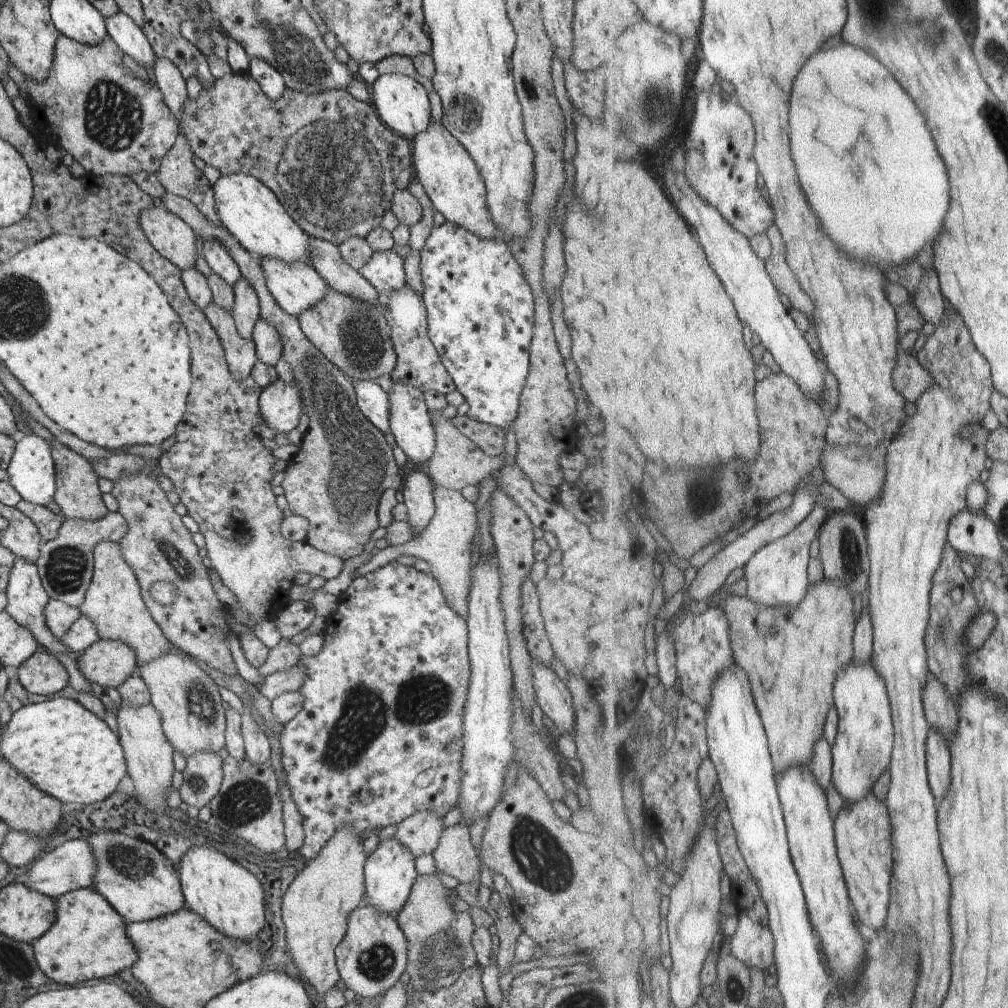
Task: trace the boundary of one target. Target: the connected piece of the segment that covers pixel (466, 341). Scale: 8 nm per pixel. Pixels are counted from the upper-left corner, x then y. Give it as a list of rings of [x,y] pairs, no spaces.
[[[447,221],[442,226],[433,227],[420,254],[425,285],[422,298],[427,311],[429,338],[457,390],[470,407],[466,415],[477,422],[508,429],[513,426],[520,410],[520,394],[528,375],[536,313],[535,296],[523,276],[522,268],[502,234],[494,239],[484,239]]]

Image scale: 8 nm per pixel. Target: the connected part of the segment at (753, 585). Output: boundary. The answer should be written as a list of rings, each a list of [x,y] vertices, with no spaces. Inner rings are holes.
[[[821,505],[794,532],[760,550],[745,568],[749,586],[747,596],[751,600],[769,607],[800,605],[807,599],[814,584],[811,580],[812,548],[814,548],[814,542],[818,536],[820,539],[823,527],[829,519],[830,510]]]

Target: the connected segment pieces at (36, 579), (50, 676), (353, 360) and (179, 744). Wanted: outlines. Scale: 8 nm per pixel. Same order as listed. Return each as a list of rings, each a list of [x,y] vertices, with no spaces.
[[[18,557],[14,562],[12,571],[9,575],[7,585],[7,606],[5,612],[19,625],[26,628],[35,638],[36,643],[45,647],[52,653],[68,653],[60,639],[55,638],[52,632],[46,627],[44,621],[44,610],[51,600],[42,585],[37,567],[34,563]]]
[[[39,651],[18,668],[18,679],[29,693],[44,696],[56,695],[69,685],[65,667],[53,654]]]
[[[332,288],[322,303],[309,309],[297,318],[300,329],[308,341],[318,348],[327,360],[330,360],[352,382],[360,380],[376,381],[379,377],[390,375],[397,364],[397,357],[390,339],[390,328],[387,326],[383,309],[379,305],[370,305],[357,299],[339,294]]]
[[[174,648],[168,655],[154,660],[137,673],[145,681],[151,704],[160,714],[164,737],[185,759],[203,751],[220,752],[225,748],[227,719],[219,688],[187,655]]]

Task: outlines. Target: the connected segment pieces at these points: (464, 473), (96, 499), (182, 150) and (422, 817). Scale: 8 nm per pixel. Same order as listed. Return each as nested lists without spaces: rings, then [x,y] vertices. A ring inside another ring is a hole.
[[[429,391],[425,393],[425,404],[429,410],[430,418],[436,418],[433,426],[437,435],[434,455],[429,459],[427,468],[424,469],[427,476],[432,480],[434,487],[440,487],[443,492],[450,489],[462,491],[462,489],[479,485],[487,480],[488,476],[495,474],[505,463],[504,454],[490,456],[480,451],[472,440],[463,436],[458,429],[451,424],[451,420],[445,420],[441,416],[444,407],[448,405],[445,395],[440,392]]]
[[[56,438],[50,444],[56,472],[56,489],[53,500],[60,507],[61,514],[66,519],[81,519],[84,521],[96,521],[105,518],[109,511],[102,500],[103,494],[99,490],[100,479],[95,474],[91,462],[68,449]]]
[[[181,133],[174,147],[162,160],[157,178],[166,192],[186,197],[208,221],[221,226],[216,216],[213,188],[204,178],[202,171],[194,166],[194,157],[186,136]]]
[[[434,812],[417,813],[398,825],[394,838],[408,848],[415,859],[433,855],[444,830],[443,818]]]

